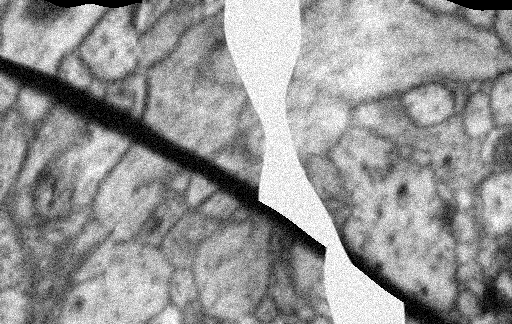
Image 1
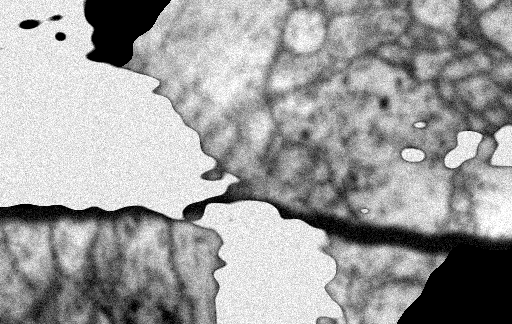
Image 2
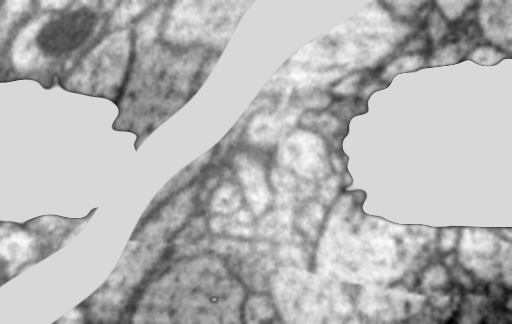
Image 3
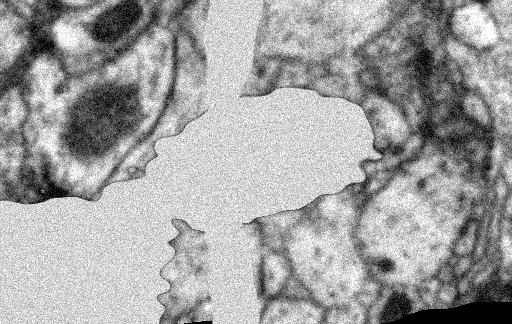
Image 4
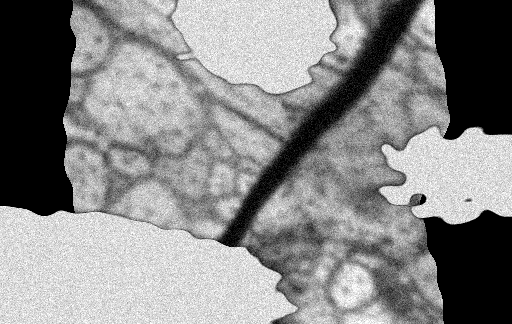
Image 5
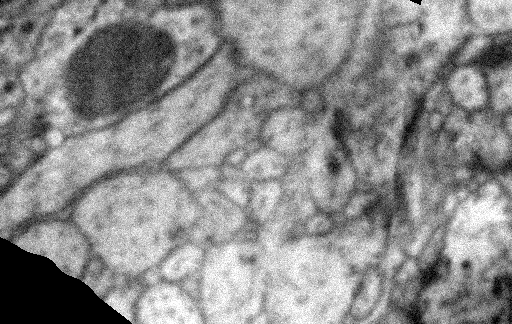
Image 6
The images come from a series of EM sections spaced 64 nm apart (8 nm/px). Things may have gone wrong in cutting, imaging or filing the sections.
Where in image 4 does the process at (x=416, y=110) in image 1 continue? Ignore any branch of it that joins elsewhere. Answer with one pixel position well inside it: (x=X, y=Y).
(x=475, y=23)

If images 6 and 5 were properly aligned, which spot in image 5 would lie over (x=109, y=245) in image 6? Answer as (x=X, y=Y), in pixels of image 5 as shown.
(x=109, y=87)

